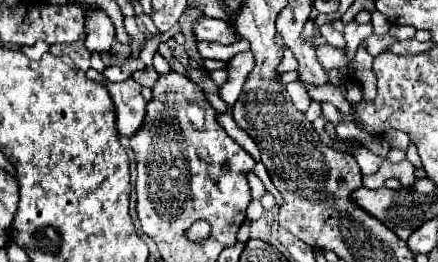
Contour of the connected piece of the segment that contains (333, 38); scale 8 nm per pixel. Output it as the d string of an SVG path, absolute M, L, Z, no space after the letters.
M320 26L320 36L328 42L328 44L332 44L332 46L338 46L338 48L344 48L346 46L346 42L344 42L344 36L340 34L340 32L336 32L332 26Z

